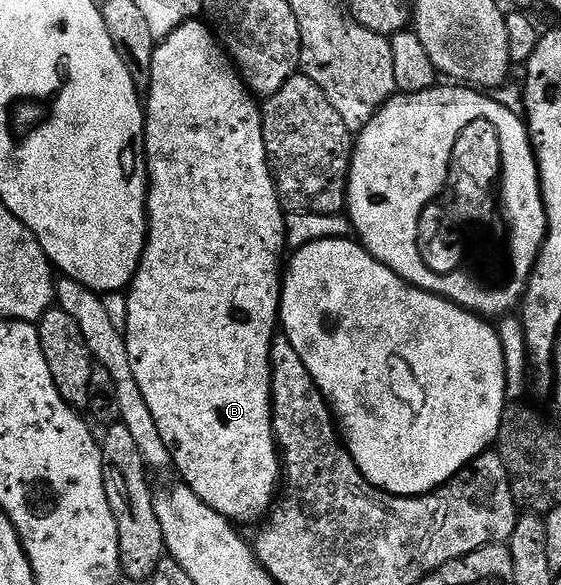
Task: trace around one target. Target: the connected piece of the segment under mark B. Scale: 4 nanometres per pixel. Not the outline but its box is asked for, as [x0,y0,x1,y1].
[124,19,285,525]

